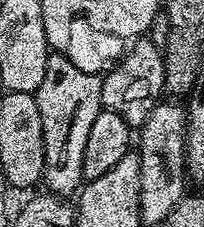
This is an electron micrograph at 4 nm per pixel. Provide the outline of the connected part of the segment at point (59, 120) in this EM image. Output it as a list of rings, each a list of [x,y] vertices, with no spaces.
[[[52,52],[47,59],[45,79],[41,79],[41,87],[37,87],[37,111],[41,111],[41,127],[45,145],[45,167],[42,184],[52,194],[74,194],[84,184],[81,159],[85,155],[85,139],[89,139],[89,127],[93,127],[93,119],[97,119],[102,106],[102,76],[89,71],[81,71],[81,67],[73,67],[67,57]]]

